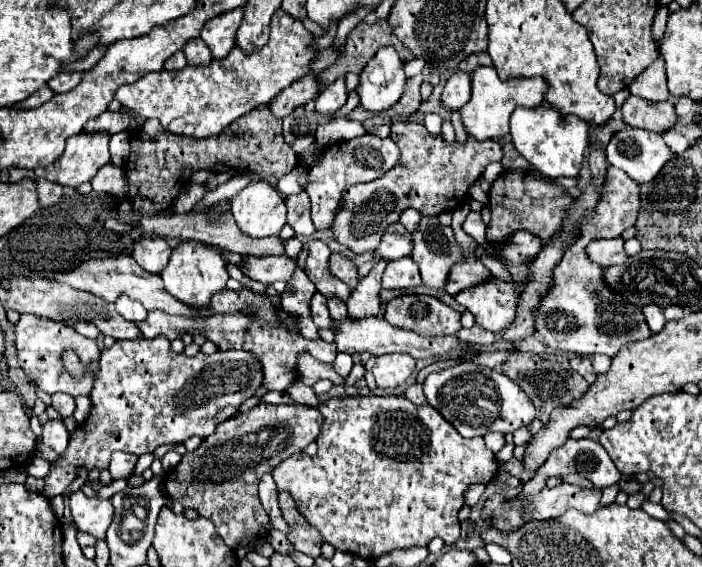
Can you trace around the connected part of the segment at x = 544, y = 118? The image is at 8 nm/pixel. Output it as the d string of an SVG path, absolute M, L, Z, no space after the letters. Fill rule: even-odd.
M550 106L514 110L510 118L510 136L520 156L524 156L530 166L546 178L578 176L584 150L588 148L588 124L578 116L568 116L568 120L562 120L560 114Z

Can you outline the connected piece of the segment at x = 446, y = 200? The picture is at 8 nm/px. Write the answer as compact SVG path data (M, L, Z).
M394 122L390 136L402 150L398 164L374 182L346 188L342 206L338 208L338 220L330 226L336 242L354 254L374 252L386 228L398 222L406 208L416 208L422 216L438 216L458 208L468 198L470 186L482 176L484 168L490 162L502 160L502 148L496 140L480 142L468 138L466 144L446 144L442 136L428 134L424 124L416 122Z

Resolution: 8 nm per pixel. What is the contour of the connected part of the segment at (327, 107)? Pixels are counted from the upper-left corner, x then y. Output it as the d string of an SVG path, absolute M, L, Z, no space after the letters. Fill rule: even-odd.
M338 78L334 84L326 86L318 98L314 100L314 110L320 114L334 114L336 110L340 110L346 104L346 84L344 78Z

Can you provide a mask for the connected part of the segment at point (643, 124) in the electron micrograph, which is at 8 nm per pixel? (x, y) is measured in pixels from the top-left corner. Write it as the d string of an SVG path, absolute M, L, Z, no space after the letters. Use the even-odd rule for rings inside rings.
M630 96L622 106L622 118L632 128L644 128L664 134L676 124L676 110L672 102L650 102L638 96Z

